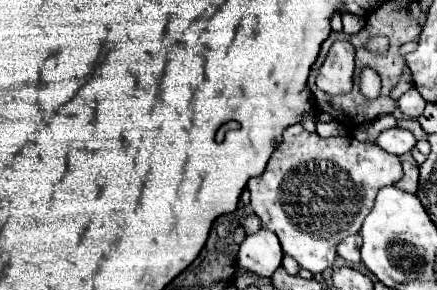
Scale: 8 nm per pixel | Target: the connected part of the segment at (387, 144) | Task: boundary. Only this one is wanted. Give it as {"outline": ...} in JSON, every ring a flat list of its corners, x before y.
{"outline":[[389,128,385,132,381,132,381,136,377,138,377,144,389,152,389,154,395,154,395,156,401,156,405,152,409,152,413,146,415,146,415,138,409,130,403,130,403,128]]}

